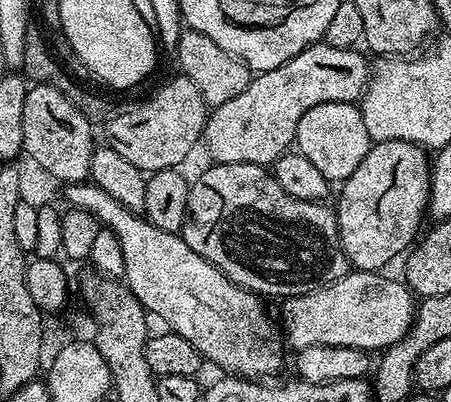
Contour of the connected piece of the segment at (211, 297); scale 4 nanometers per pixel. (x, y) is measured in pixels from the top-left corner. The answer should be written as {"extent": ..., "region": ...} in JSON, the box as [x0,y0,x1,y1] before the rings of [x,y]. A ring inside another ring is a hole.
{"extent":[66,182,284,378],"region":[[[91,182],[70,184],[67,185],[66,191],[68,191],[69,200],[67,203],[71,205],[71,207],[81,208],[90,214],[94,214],[94,218],[101,224],[101,226],[109,228],[118,238],[118,242],[122,242],[122,258],[126,258],[126,270],[122,277],[123,283],[127,285],[134,298],[136,298],[141,306],[144,307],[146,313],[151,314],[153,317],[156,315],[157,318],[164,323],[161,325],[167,326],[171,331],[176,332],[182,338],[186,338],[190,342],[190,346],[194,346],[194,350],[198,350],[198,354],[201,358],[207,361],[207,363],[209,360],[210,363],[217,364],[217,366],[221,368],[219,370],[221,373],[243,376],[245,378],[272,378],[279,373],[276,371],[278,371],[284,364],[284,356],[280,353],[280,344],[282,348],[282,340],[278,335],[277,325],[275,328],[275,326],[272,325],[271,318],[264,313],[265,301],[261,299],[257,293],[249,292],[247,288],[241,288],[240,285],[235,284],[233,280],[229,280],[226,274],[222,274],[222,270],[218,270],[210,262],[206,262],[206,258],[194,254],[194,250],[190,250],[190,246],[186,246],[183,235],[175,232],[163,232],[162,230],[158,230],[158,226],[149,224],[141,213],[132,212],[126,206],[122,206],[122,202],[118,202],[118,198],[112,198],[110,194],[106,194],[106,190],[102,190],[97,186],[97,184]]]}

